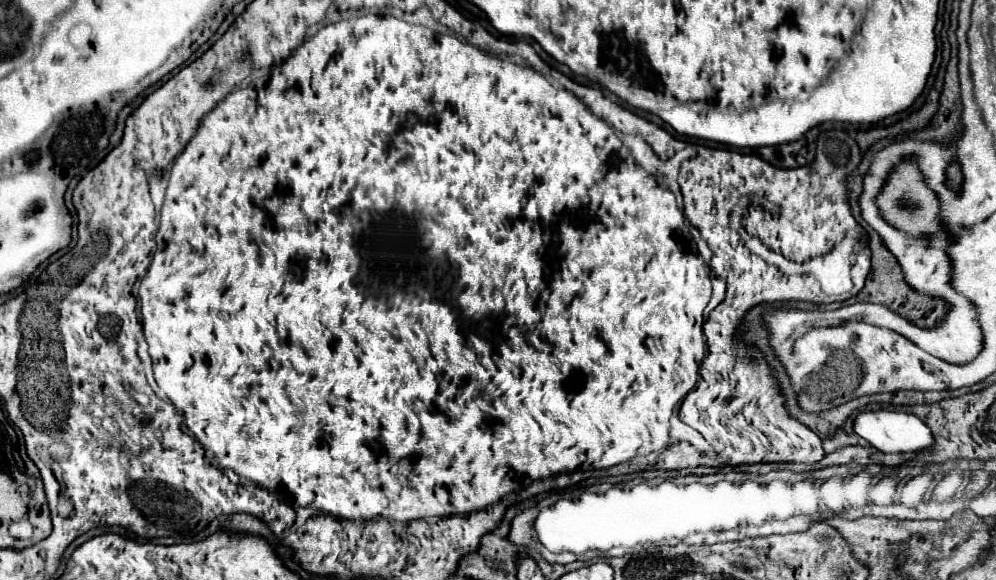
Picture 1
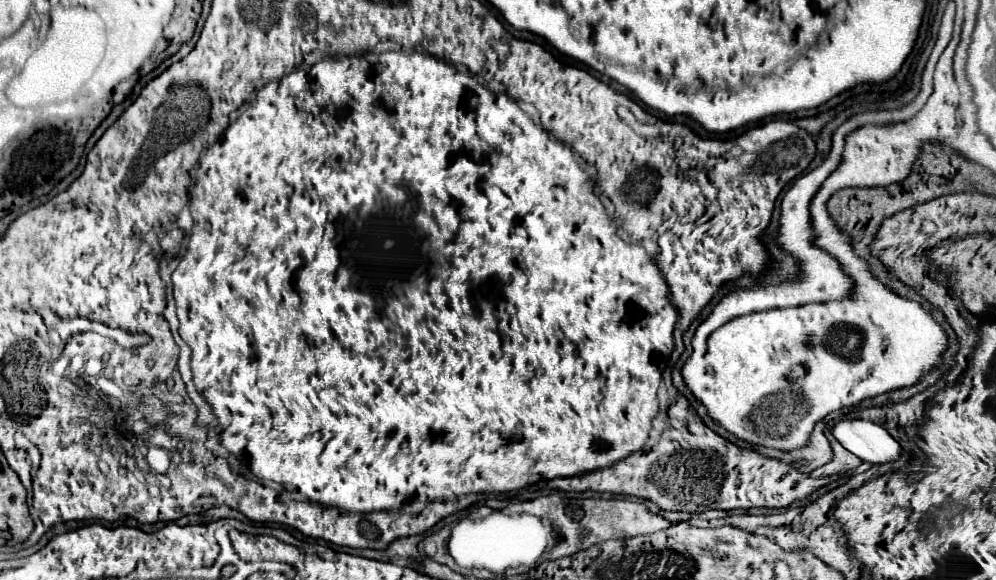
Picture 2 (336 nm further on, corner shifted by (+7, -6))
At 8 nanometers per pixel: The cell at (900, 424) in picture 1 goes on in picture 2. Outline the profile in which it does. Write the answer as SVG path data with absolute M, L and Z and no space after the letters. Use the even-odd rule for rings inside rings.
M842 420L832 434L846 450L870 464L896 462L902 454L902 446L880 424L870 420Z

